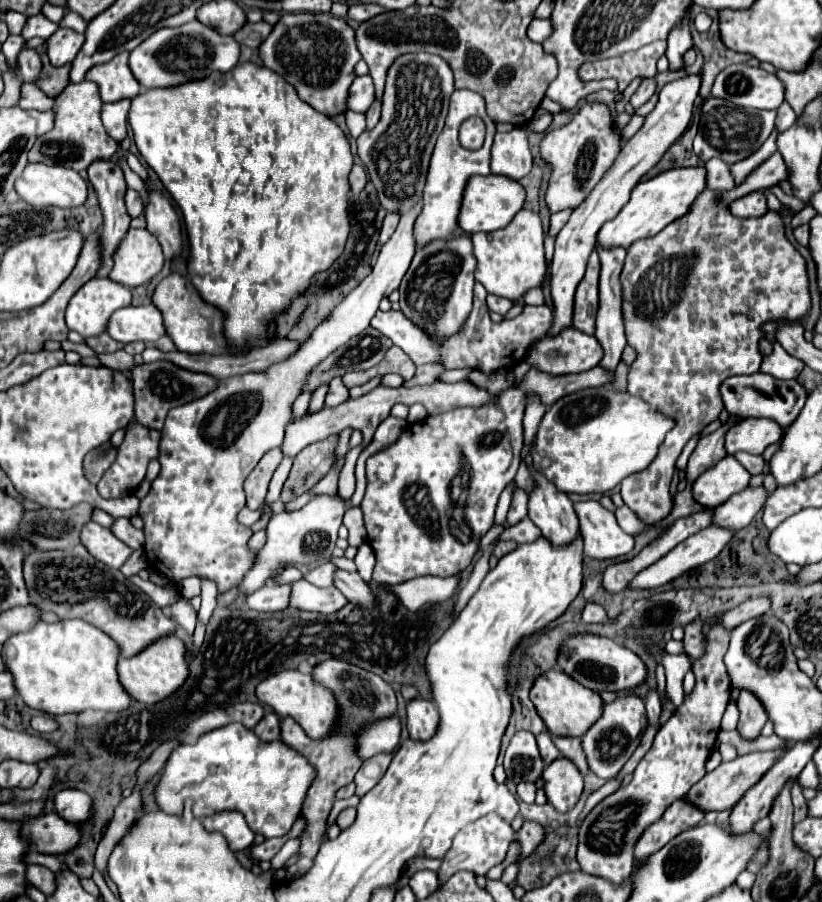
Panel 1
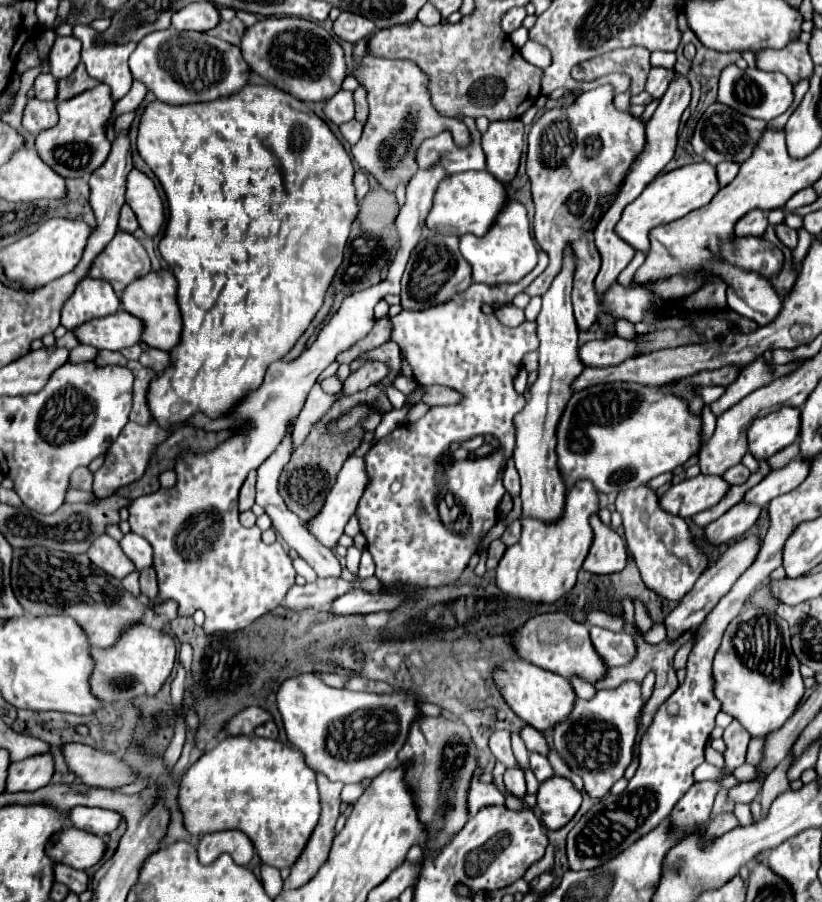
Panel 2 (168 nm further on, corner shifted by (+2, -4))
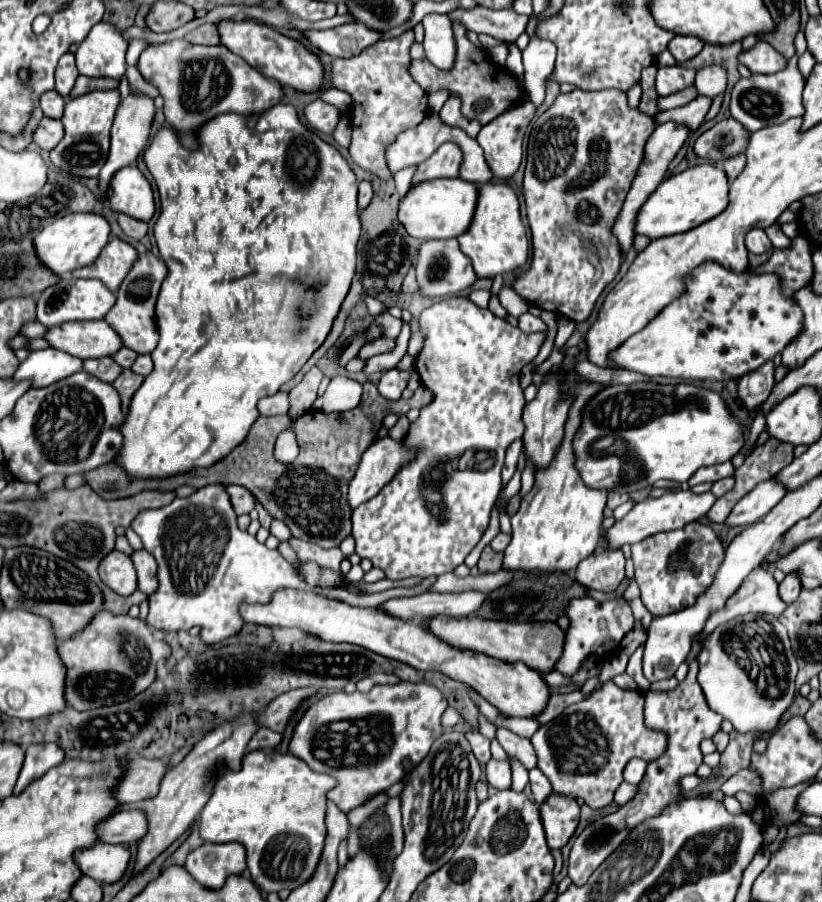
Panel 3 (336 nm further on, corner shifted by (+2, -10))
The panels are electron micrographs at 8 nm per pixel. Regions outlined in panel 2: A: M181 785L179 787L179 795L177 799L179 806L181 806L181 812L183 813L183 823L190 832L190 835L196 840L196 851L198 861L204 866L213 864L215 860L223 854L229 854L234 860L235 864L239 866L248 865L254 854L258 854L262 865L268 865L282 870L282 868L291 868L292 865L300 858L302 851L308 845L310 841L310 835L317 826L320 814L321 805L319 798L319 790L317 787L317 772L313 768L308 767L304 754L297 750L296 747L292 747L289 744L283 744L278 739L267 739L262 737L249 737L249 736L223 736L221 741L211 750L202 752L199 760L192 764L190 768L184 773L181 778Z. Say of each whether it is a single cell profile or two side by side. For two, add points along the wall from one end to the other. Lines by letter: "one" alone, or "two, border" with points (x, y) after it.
A: two, border (196, 838), (215, 831), (237, 829), (250, 840), (255, 853)

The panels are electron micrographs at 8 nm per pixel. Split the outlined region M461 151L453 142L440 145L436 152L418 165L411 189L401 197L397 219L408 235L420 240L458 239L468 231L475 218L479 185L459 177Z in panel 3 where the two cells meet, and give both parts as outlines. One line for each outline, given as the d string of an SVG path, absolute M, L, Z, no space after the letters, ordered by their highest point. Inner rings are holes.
M453 142L440 145L436 152L418 165L413 174L411 187L437 179L450 179L459 177L461 165L461 151Z
M460 177L421 182L401 197L397 219L408 235L420 240L458 239L468 231L475 218L479 185Z

